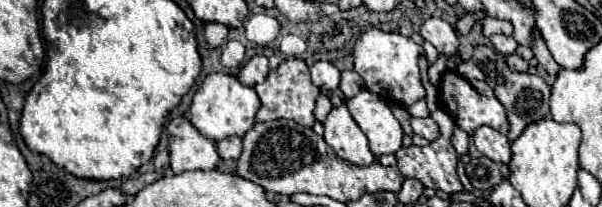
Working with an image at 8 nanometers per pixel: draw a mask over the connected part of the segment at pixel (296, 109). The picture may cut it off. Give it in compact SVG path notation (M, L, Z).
M291 57L285 59L277 69L273 69L267 79L259 85L255 85L255 93L261 99L261 107L255 115L255 123L263 123L263 121L273 121L273 119L293 119L303 127L313 127L315 123L315 99L321 93L309 77L309 67L305 65L303 59Z

